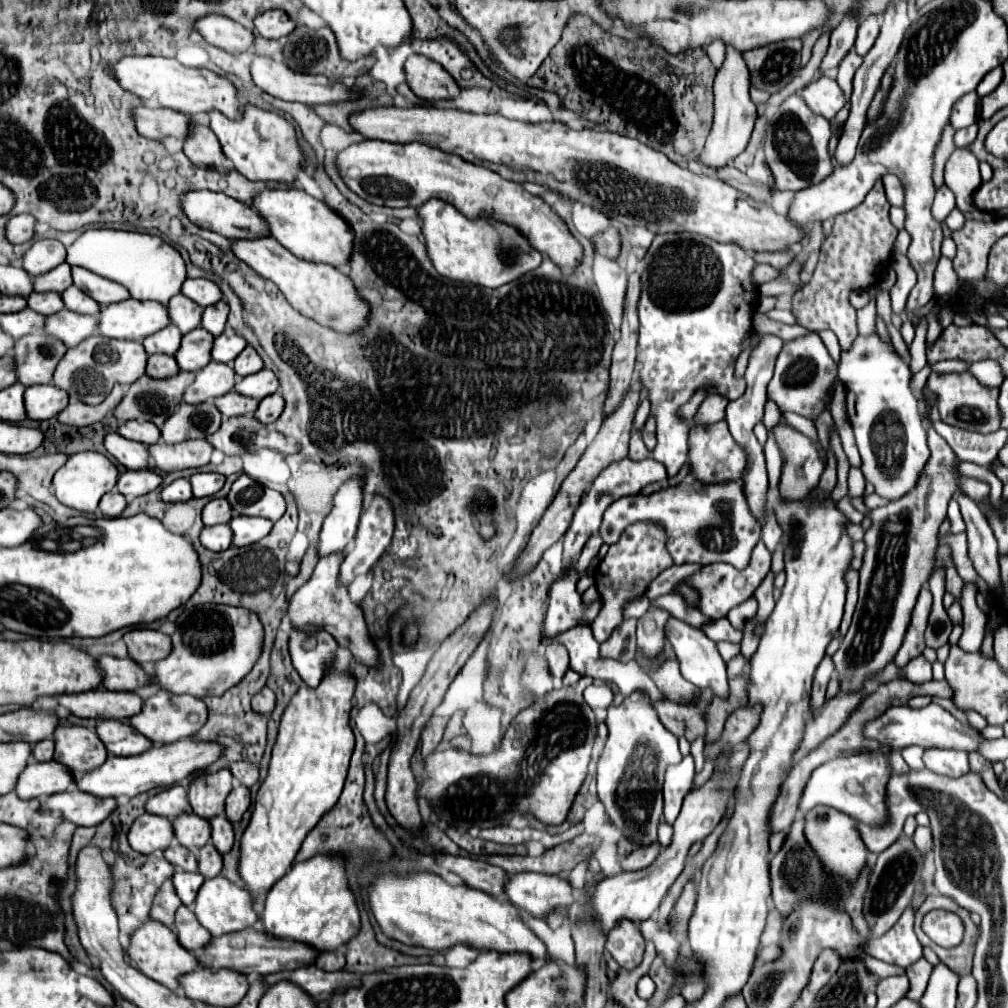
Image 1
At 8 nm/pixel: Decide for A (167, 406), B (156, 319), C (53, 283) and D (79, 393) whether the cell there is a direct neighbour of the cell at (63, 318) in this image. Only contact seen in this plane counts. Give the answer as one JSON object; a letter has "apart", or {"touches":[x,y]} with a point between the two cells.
{"A":"apart","B":{"touches":[98,324]},"C":"apart","D":{"touches":[83,340]}}

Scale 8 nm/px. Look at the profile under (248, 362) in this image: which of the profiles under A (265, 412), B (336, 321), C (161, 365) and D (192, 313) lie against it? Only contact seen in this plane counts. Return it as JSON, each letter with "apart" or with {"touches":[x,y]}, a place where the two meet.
{"A":"apart","B":"apart","C":"apart","D":"apart"}

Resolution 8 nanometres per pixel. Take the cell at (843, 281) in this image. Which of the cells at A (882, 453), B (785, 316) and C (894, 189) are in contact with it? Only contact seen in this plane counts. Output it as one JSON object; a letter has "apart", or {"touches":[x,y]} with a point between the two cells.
{"A":{"touches":[852,345]},"B":{"touches":[793,315]},"C":{"touches":[885,192]}}

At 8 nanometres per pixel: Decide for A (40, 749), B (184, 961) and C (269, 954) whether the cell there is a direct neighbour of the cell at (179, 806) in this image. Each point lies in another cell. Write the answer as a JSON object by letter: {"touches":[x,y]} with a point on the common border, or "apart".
{"A":"apart","B":"apart","C":"apart"}

